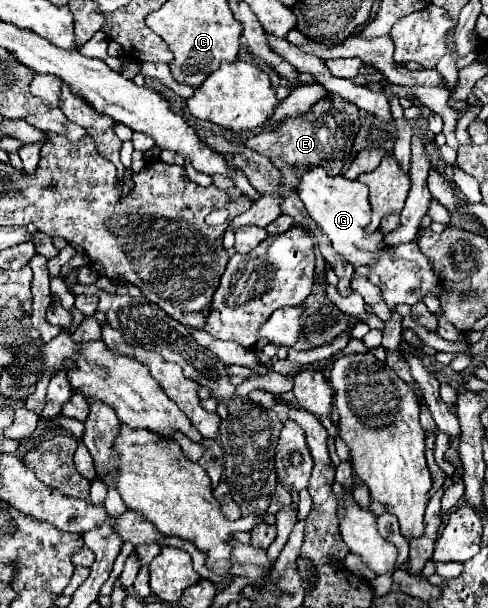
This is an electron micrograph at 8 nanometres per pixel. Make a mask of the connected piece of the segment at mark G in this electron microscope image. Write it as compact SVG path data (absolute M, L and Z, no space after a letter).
M313 168L303 174L299 184L299 198L305 204L309 216L317 226L331 238L333 248L341 254L351 266L369 266L369 282L379 286L381 296L389 310L395 310L397 304L417 304L429 292L437 298L443 294L443 280L435 274L433 262L415 246L387 246L383 242L383 232L367 232L371 220L371 206L367 198L367 188L359 180L345 180L343 176L329 176L323 168Z

